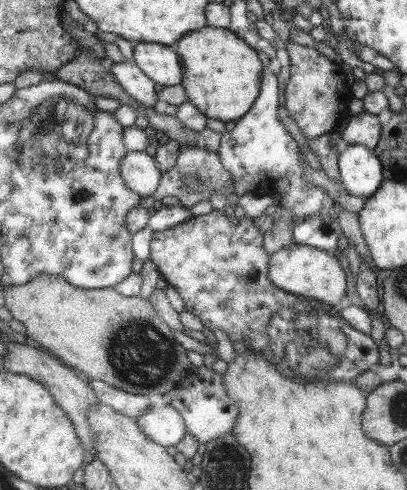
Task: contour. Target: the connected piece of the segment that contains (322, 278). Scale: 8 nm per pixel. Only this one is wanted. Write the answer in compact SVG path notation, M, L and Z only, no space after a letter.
M294 241L289 246L270 254L269 279L274 287L281 288L282 291L301 295L303 298L311 298L315 302L330 306L341 305L341 297L345 295L345 287L347 287L345 285L347 277L335 257L329 257L325 250L297 244Z

